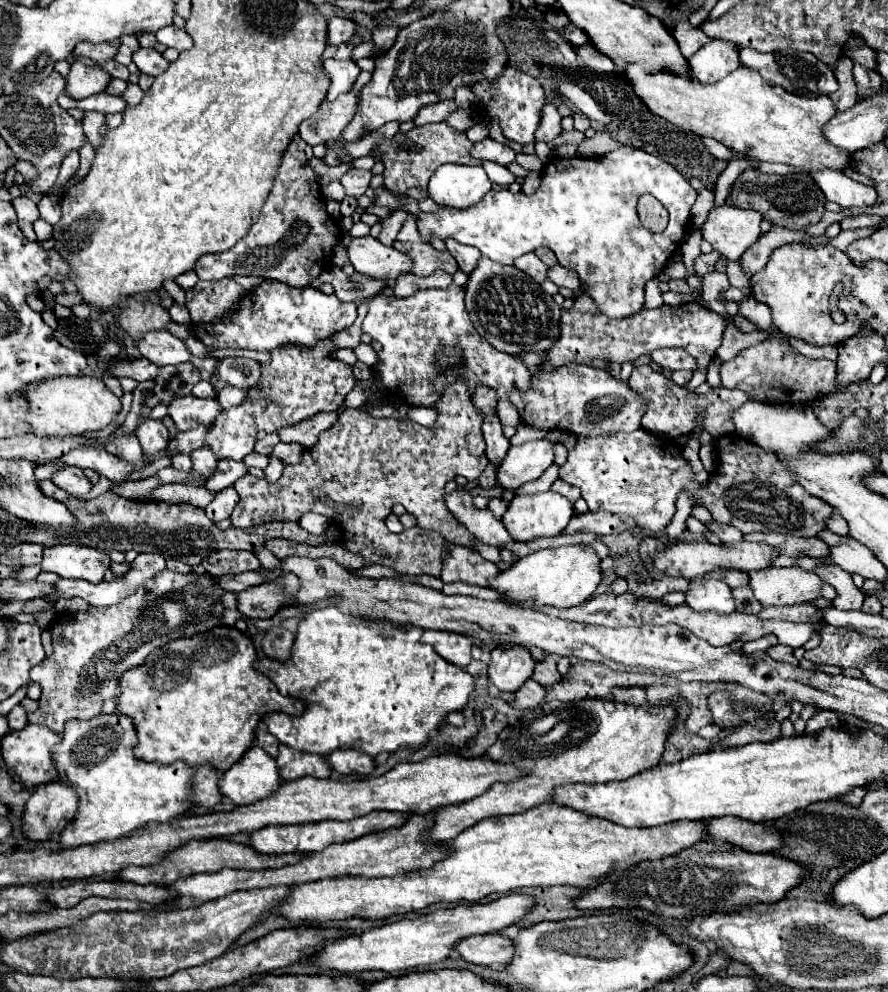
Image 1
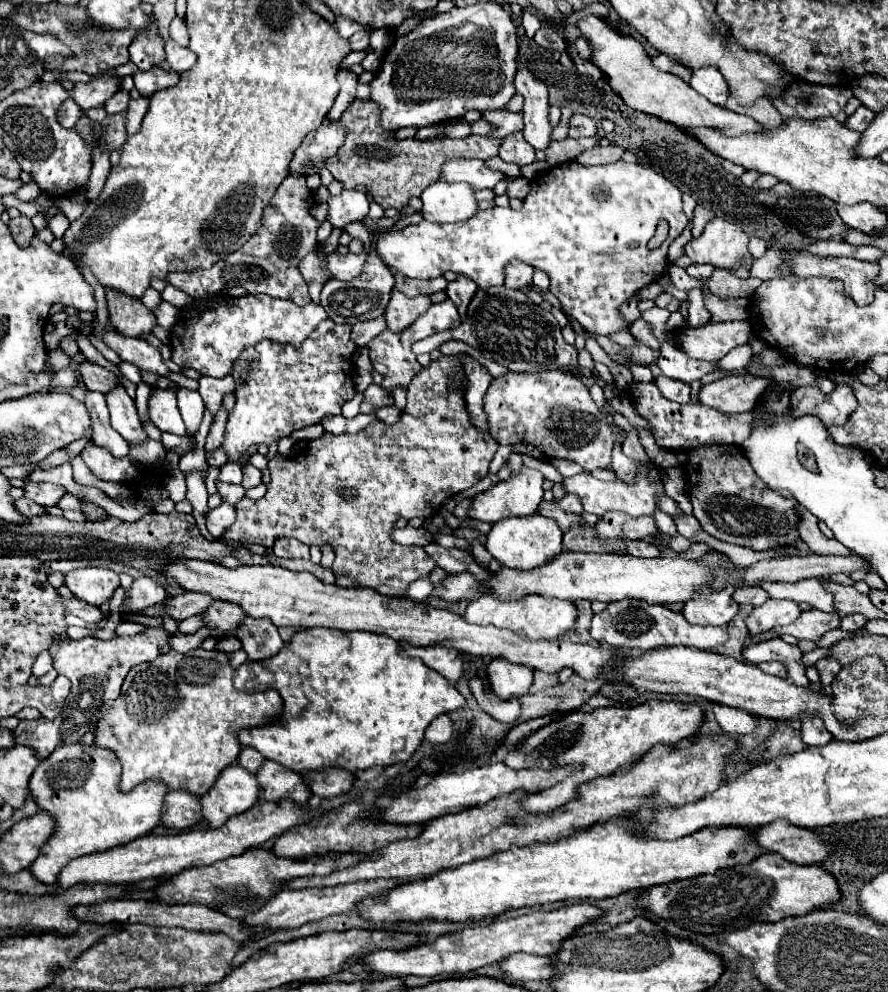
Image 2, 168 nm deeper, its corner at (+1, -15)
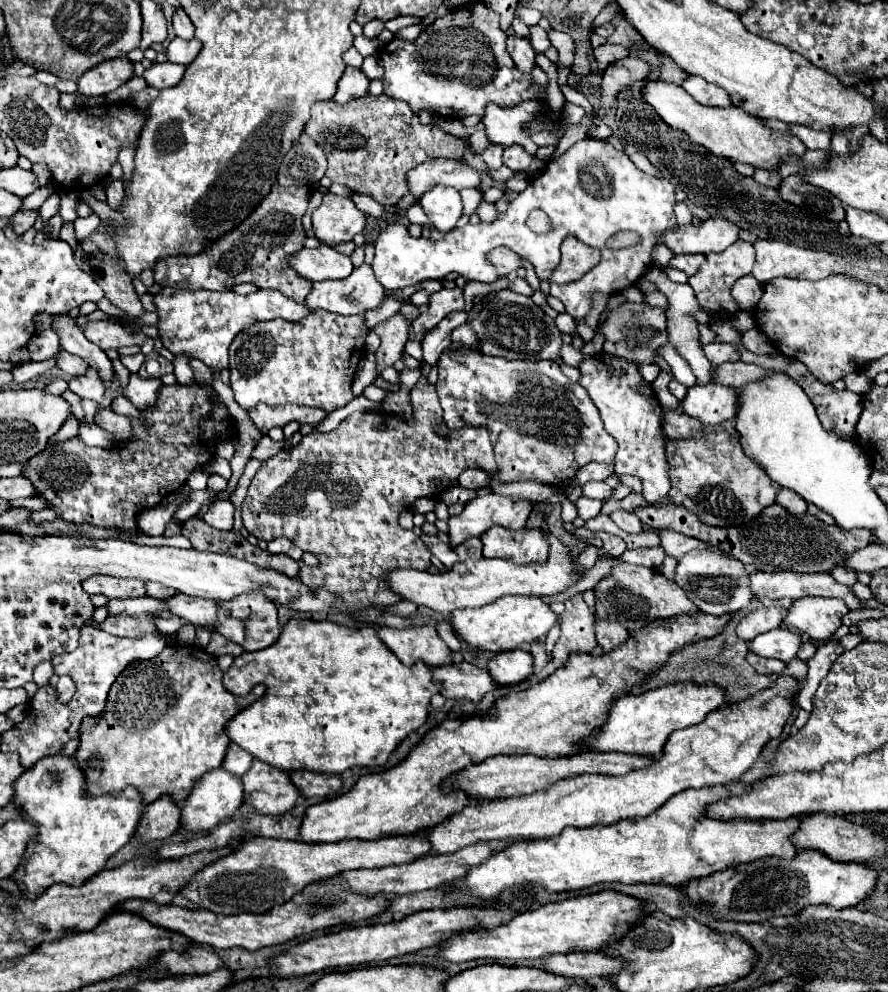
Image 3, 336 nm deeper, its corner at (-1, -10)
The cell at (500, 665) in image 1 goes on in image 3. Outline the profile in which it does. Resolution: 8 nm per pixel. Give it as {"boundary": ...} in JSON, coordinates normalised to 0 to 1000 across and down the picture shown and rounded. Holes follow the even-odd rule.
{"boundary":[[[587,653],[573,655],[573,657],[562,657],[551,665],[548,675],[551,675],[553,683],[564,692],[584,690],[600,677],[600,663],[596,657],[591,657]]]}

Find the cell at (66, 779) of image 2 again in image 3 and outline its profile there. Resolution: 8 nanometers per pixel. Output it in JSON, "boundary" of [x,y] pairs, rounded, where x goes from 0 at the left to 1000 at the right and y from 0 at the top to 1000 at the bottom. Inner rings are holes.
{"boundary":[[[71,758],[46,764],[39,772],[30,774],[17,790],[15,808],[44,835],[44,845],[30,853],[26,871],[15,881],[24,899],[33,905],[44,903],[60,891],[93,891],[114,879],[123,863],[148,847],[166,813],[152,792],[120,802],[98,800],[89,768]]]}

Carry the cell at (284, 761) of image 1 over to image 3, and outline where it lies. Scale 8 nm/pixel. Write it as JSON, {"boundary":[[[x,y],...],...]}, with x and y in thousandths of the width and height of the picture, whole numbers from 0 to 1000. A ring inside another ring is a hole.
{"boundary":[[[285,766],[285,772],[271,782],[271,786],[276,792],[276,810],[294,821],[310,823],[325,819],[339,802],[323,778],[296,766]]]}

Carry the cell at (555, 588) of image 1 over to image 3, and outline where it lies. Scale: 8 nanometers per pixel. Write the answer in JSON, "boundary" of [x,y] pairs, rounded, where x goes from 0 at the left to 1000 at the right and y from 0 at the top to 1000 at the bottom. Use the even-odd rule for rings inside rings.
{"boundary":[[[571,601],[562,603],[548,611],[539,613],[521,613],[510,615],[508,631],[510,635],[533,653],[533,655],[553,655],[566,657],[575,653],[584,653],[587,649],[605,647],[616,641],[616,637],[630,627],[630,621],[620,615],[616,607],[609,603],[593,603],[593,601]]]}

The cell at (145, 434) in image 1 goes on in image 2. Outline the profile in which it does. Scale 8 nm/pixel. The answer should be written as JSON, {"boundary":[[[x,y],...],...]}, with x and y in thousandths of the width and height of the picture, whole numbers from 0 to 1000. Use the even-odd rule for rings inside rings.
{"boundary":[[[132,390],[118,398],[120,410],[125,416],[125,428],[130,434],[134,434],[136,441],[141,441],[145,447],[161,447],[166,445],[166,439],[159,430],[152,404],[141,396],[139,390]]]}

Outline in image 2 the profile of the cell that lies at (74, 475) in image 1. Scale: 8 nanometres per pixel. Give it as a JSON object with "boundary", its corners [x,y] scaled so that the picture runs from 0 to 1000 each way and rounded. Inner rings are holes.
{"boundary":[[[28,487],[26,489],[26,495],[30,503],[44,507],[46,511],[57,511],[57,509],[64,509],[64,505],[75,497],[71,491],[66,489],[60,489],[60,487]]]}

